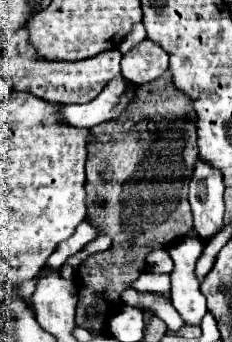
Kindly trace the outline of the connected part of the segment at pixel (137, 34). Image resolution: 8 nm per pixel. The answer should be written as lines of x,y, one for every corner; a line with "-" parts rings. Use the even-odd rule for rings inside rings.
136,22
136,26
124,36
124,42
120,44
120,52
122,54
126,54
126,52
130,52
132,50
132,46
136,46
136,44
140,44
142,40
146,40
146,30
144,30
144,26
142,26
142,22

